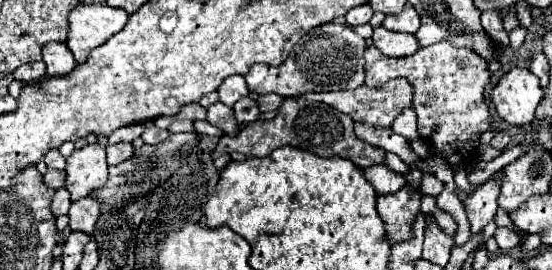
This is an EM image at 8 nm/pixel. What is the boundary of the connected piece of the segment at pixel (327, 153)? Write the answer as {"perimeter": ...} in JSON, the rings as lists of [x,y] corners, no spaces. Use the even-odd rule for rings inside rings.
{"perimeter":[[[284,99],[282,105],[280,105],[280,111],[278,111],[278,117],[272,119],[272,121],[256,121],[252,125],[246,125],[238,137],[220,137],[220,141],[216,143],[214,151],[212,151],[212,159],[224,155],[224,153],[232,153],[232,151],[238,151],[246,157],[266,157],[270,155],[274,149],[278,147],[284,147],[284,145],[292,145],[296,149],[302,149],[302,151],[310,151],[314,155],[320,155],[320,157],[342,157],[342,159],[350,159],[354,161],[354,165],[358,167],[372,167],[372,165],[384,165],[384,159],[386,159],[386,151],[384,149],[376,149],[374,145],[368,145],[366,141],[360,141],[356,135],[354,135],[354,129],[352,129],[354,121],[328,107],[328,105],[308,105],[308,101],[304,99]]]}

